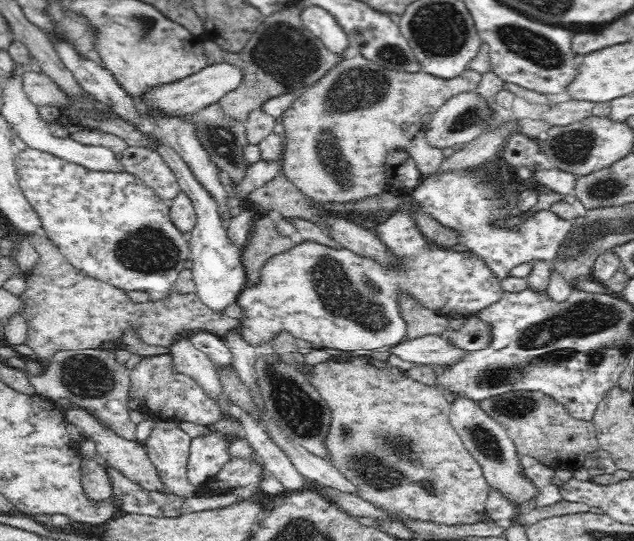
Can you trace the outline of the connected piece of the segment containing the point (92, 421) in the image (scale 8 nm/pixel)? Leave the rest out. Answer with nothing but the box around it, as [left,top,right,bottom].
[63,405,164,491]

